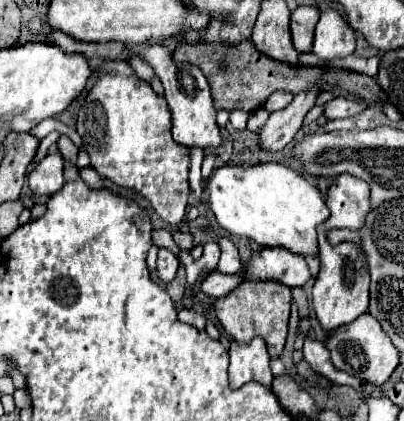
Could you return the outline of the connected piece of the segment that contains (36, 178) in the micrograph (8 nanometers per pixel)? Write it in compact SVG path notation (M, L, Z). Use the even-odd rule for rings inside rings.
M54 153L48 155L30 175L28 185L34 195L54 195L62 189L64 177L62 177L62 155Z

